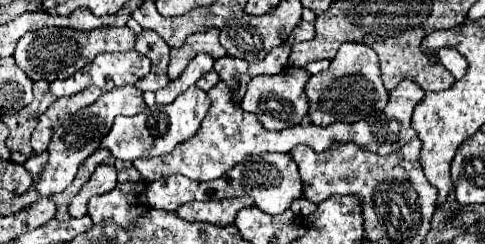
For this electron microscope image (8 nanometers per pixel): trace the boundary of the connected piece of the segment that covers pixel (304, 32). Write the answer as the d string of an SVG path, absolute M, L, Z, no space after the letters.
M302 20L298 26L294 28L286 42L294 45L303 41L312 40L315 36L315 28L313 23Z

